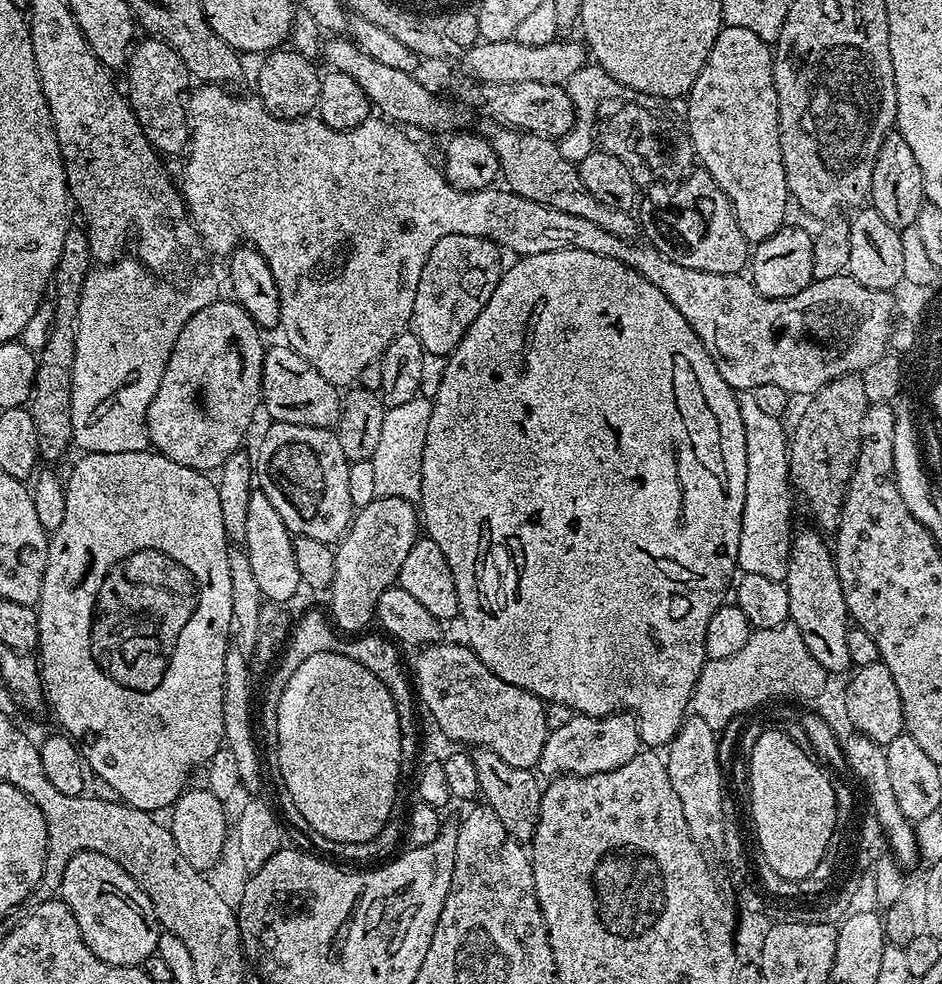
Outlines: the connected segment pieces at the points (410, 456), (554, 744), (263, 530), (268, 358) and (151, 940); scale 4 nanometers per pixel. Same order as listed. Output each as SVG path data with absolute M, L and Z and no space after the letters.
M415 396L408 402L402 402L400 406L385 411L382 418L382 428L379 431L378 446L371 456L374 466L374 490L377 496L389 496L390 498L402 498L413 502L419 501L420 492L424 489L422 482L422 450L426 446L426 426L430 426L430 414L432 413L432 401L426 396Z
M623 710L611 712L608 716L573 714L570 722L549 731L546 746L542 746L538 772L544 778L600 774L626 766L626 762L640 751L642 745L635 716Z
M252 490L249 494L249 505L246 509L246 538L242 545L248 553L249 566L254 579L258 582L258 588L265 601L274 604L287 605L288 599L302 588L298 565L294 563L294 548L292 546L293 533L278 518L278 510L266 494L258 490Z
M279 343L265 349L260 382L263 411L266 410L270 416L268 418L275 423L327 429L335 427L342 397L339 389L327 382L326 378L293 348Z
M83 852L70 858L62 874L58 896L66 906L70 906L70 914L74 914L74 922L78 922L78 930L86 946L90 946L90 950L95 956L102 958L102 962L130 968L143 965L144 960L155 953L162 929L156 921L154 906L150 898L146 898L138 882L134 882L134 878L130 878L130 874L126 874L126 870L118 866L118 862L97 852Z

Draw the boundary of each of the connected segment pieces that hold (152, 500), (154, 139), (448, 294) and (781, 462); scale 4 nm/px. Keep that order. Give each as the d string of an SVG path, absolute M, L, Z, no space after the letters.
M145 450L143 452L127 452L126 454L102 454L101 452L86 452L79 457L81 460L72 468L68 480L64 484L64 493L66 494L66 512L62 514L62 526L51 533L48 541L48 557L44 563L44 577L40 583L40 599L36 601L34 607L36 610L36 639L38 641L38 667L40 670L40 685L44 687L44 698L47 707L52 707L52 712L56 715L56 720L61 724L63 731L71 736L79 745L80 755L87 767L92 768L117 792L115 795L121 801L130 806L134 806L143 812L159 813L159 808L167 809L176 803L181 792L185 791L190 777L196 769L207 765L208 759L215 754L225 743L223 734L223 716L222 716L222 694L224 680L224 652L226 641L224 642L224 631L233 627L233 617L231 610L231 588L229 569L227 567L227 554L230 549L230 541L226 534L226 527L222 524L222 509L219 506L219 490L217 485L211 480L208 481L203 471L196 471L172 462L170 458L164 457L162 453L155 450Z
M144 38L139 44L140 41L131 49L126 65L128 104L136 115L138 126L142 126L142 134L146 134L153 148L165 157L179 157L188 146L188 71L182 58L178 58L178 54L164 40Z
M450 234L439 240L430 250L426 258L426 266L422 266L422 274L418 278L418 286L414 294L414 310L410 321L411 331L422 342L425 352L442 354L447 357L458 346L458 342L466 334L466 330L478 318L478 314L490 302L490 294L494 294L494 286L500 280L502 263L501 249L490 240L474 238L470 234Z
M750 390L737 393L736 401L742 416L742 430L746 440L746 484L744 505L742 506L742 520L740 537L738 538L738 558L736 559L740 572L766 574L766 578L783 580L788 565L788 547L791 544L790 524L788 514L792 508L788 502L790 496L790 481L788 479L788 441L790 439L786 428L783 428L781 417L765 414L754 403L754 396Z

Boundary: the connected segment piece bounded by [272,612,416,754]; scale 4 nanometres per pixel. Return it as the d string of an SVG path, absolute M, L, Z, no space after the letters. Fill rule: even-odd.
M308 612L301 620L297 619L293 623L287 641L283 645L278 659L275 661L275 663L277 662L276 673L273 674L272 680L276 683L276 686L285 684L290 678L290 674L312 652L337 652L346 658L354 658L354 662L366 666L366 670L370 670L374 674L374 678L378 678L378 682L382 682L382 686L386 686L386 690L390 692L390 698L394 700L394 706L400 715L400 751L401 753L408 754L408 752L412 752L416 748L416 712L412 709L414 688L410 683L406 664L400 661L399 650L401 651L401 649L387 635L381 634L379 631L376 631L377 633L372 631L368 630L363 634L347 636L341 634L333 627L325 613L323 616L320 612ZM404 668L406 673L404 673Z

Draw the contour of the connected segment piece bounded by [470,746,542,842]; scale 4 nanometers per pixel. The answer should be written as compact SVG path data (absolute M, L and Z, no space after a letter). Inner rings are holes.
M483 746L473 747L470 755L477 775L479 795L482 798L484 796L483 803L490 810L494 810L498 818L502 818L502 826L506 826L506 830L515 840L531 841L538 824L542 791L537 773L530 768L510 766L510 762L505 762L500 755L494 754L494 750Z

